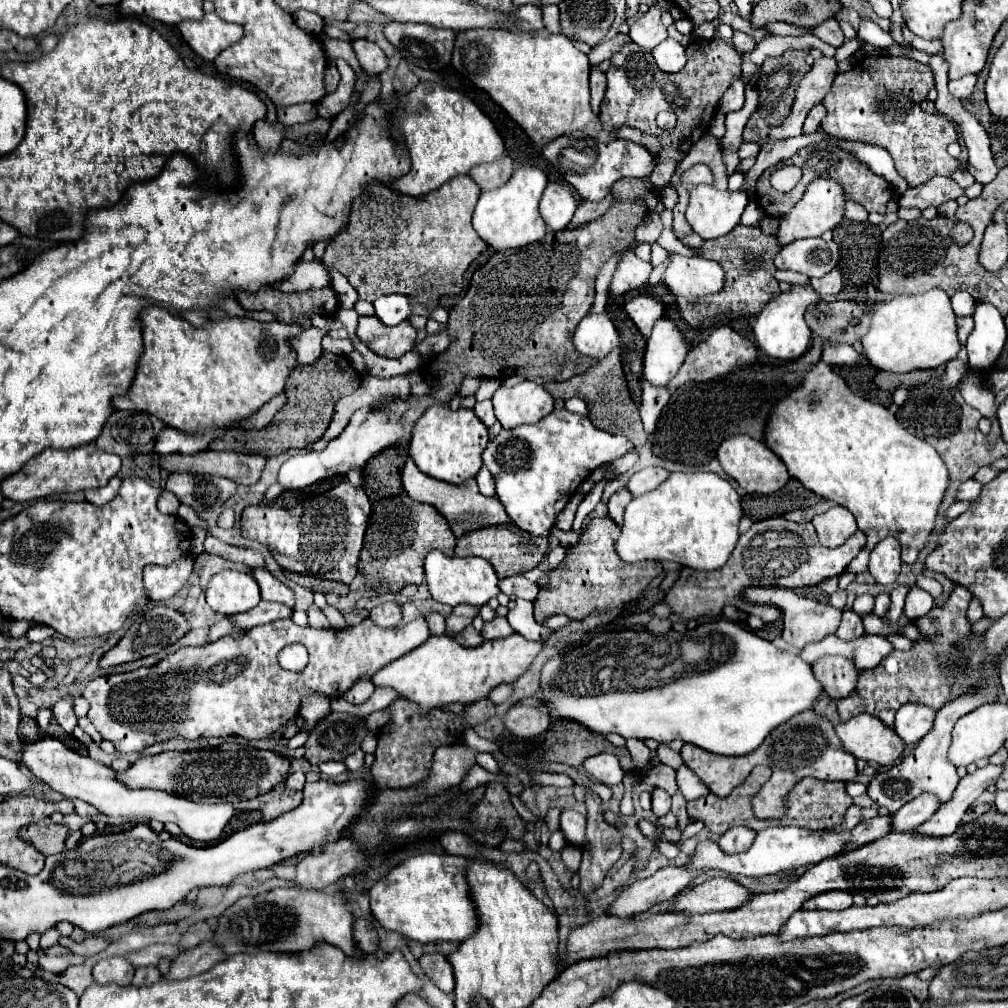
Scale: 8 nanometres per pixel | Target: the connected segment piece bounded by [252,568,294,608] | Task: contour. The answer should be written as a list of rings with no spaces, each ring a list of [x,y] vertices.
[[[252,568],[252,576],[256,578],[260,590],[262,590],[262,600],[270,602],[282,602],[286,606],[294,606],[294,592],[286,588],[280,580],[276,580],[266,568]]]

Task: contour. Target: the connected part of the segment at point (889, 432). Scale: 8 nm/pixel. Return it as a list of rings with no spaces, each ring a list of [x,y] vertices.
[[[822,360],[812,366],[800,386],[796,386],[774,404],[764,430],[770,450],[774,450],[784,460],[792,478],[800,480],[812,492],[834,500],[840,506],[846,506],[858,520],[858,528],[868,538],[868,548],[862,550],[848,564],[846,572],[862,574],[868,568],[870,550],[886,536],[894,536],[900,540],[902,562],[916,562],[920,550],[928,540],[928,534],[932,532],[942,494],[948,486],[946,464],[926,440],[920,440],[904,430],[884,406],[856,396],[846,386],[846,382],[838,374],[834,374],[832,368]]]

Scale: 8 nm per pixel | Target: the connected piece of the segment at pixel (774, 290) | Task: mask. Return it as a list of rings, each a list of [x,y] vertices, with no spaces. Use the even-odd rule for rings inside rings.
[[[738,224],[726,236],[704,242],[704,246],[700,248],[700,256],[720,262],[720,266],[726,270],[726,284],[718,294],[696,298],[694,302],[686,298],[678,298],[678,310],[682,318],[692,328],[698,328],[704,320],[712,320],[720,314],[736,314],[736,316],[746,316],[746,318],[756,316],[772,296],[780,294],[778,280],[774,278],[776,268],[772,262],[778,250],[780,250],[780,244],[774,236],[764,234],[758,226],[748,228],[742,224]]]

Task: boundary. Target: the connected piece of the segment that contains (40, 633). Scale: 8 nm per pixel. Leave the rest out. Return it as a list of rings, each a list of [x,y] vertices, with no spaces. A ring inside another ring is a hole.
[[[48,626],[31,628],[25,635],[29,642],[42,642],[43,640],[54,637],[57,632]]]

